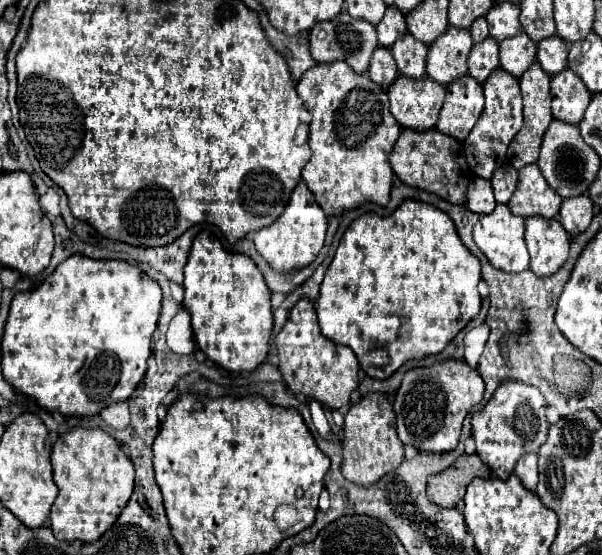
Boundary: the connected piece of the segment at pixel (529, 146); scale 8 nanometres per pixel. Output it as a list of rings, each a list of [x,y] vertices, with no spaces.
[[[533,62],[533,64],[523,72],[523,76],[519,78],[519,82],[521,82],[521,94],[523,94],[525,124],[523,124],[523,128],[519,130],[519,134],[515,136],[515,140],[511,140],[509,150],[507,150],[509,162],[511,162],[511,166],[515,166],[517,170],[523,168],[523,166],[527,166],[527,164],[537,162],[537,158],[539,158],[539,146],[541,146],[543,134],[545,134],[545,130],[549,128],[549,124],[551,124],[551,120],[553,120],[553,114],[551,114],[551,92],[549,92],[551,76],[539,66],[539,62]]]

